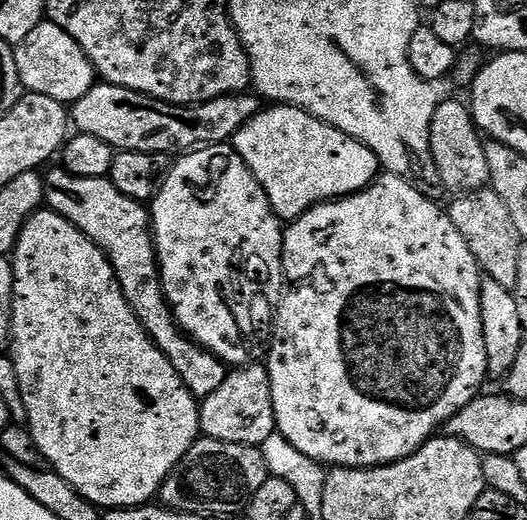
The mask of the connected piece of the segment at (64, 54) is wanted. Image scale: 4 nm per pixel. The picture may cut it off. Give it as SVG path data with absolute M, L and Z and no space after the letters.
M43 21L17 48L18 72L23 88L31 95L47 95L56 101L72 105L96 82L96 72L80 45L60 25Z

